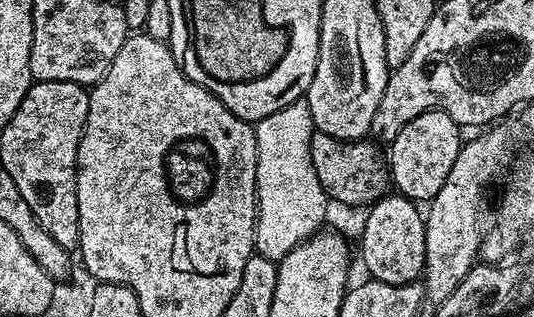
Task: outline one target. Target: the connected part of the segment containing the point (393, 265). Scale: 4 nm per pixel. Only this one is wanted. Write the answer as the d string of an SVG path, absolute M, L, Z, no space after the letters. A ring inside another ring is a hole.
M387 193L369 207L362 226L362 262L371 279L384 284L408 284L423 277L426 268L426 219L403 194Z

